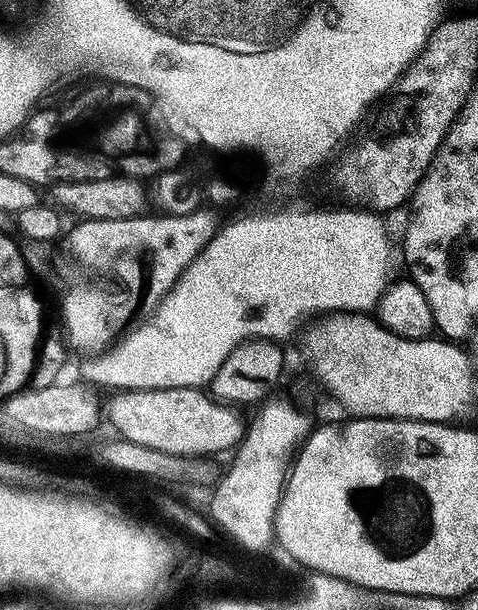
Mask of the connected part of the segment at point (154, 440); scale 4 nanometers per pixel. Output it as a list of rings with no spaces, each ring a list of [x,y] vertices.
[[[195,387],[127,389],[113,394],[104,413],[119,438],[168,455],[201,459],[209,453],[233,450],[242,440],[244,420],[237,408],[215,400],[209,392]]]

